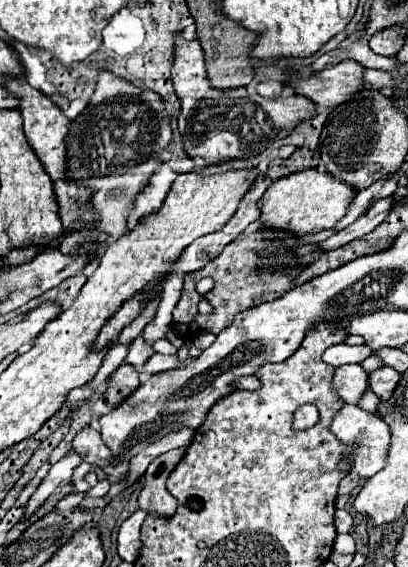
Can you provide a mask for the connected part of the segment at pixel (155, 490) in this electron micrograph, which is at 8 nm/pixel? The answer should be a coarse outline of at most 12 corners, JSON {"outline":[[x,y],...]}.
{"outline":[[187,447],[159,455],[145,471],[139,509],[169,519],[177,499],[165,487]]}

